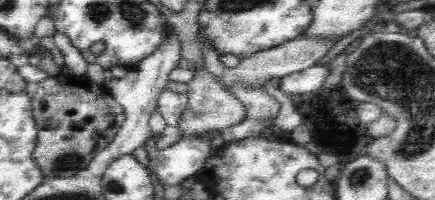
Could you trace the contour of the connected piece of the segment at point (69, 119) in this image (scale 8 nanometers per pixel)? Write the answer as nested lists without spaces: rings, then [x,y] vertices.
[[[57,73],[45,81],[31,87],[33,122],[37,129],[36,145],[31,153],[32,161],[40,171],[43,181],[56,179],[56,177],[72,177],[86,169],[93,157],[104,151],[110,141],[126,123],[126,112],[121,105],[97,84],[92,83],[86,75],[77,77],[74,74],[63,75]]]

